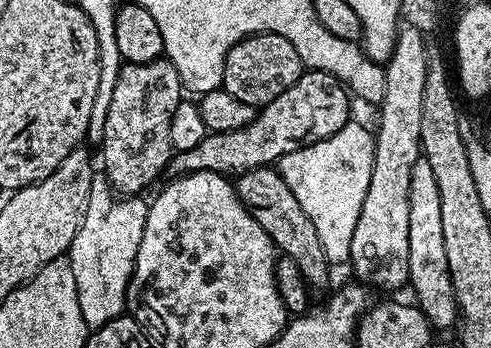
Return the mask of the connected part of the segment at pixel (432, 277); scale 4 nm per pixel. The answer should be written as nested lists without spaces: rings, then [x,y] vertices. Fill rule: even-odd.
[[[424,159],[417,161],[413,168],[411,191],[411,223],[409,242],[411,243],[411,263],[409,264],[409,285],[417,298],[416,304],[425,313],[434,330],[449,329],[458,324],[457,300],[453,294],[451,275],[447,267],[447,251],[443,247],[443,223],[439,219],[439,187],[435,187],[435,175],[431,163]]]

